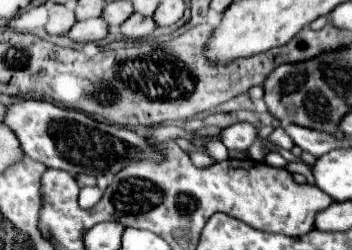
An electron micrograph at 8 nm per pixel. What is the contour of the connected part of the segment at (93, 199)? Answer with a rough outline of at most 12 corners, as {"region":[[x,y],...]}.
{"region":[[94,185],[80,189],[80,205],[94,207],[102,191]]}

